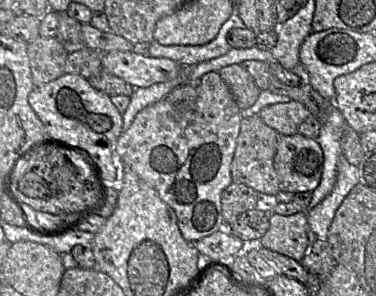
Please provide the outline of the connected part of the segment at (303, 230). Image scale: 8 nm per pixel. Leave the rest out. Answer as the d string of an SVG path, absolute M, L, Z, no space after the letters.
M305 211L293 215L270 213L270 226L260 238L261 244L272 251L300 261L307 249L317 240Z

